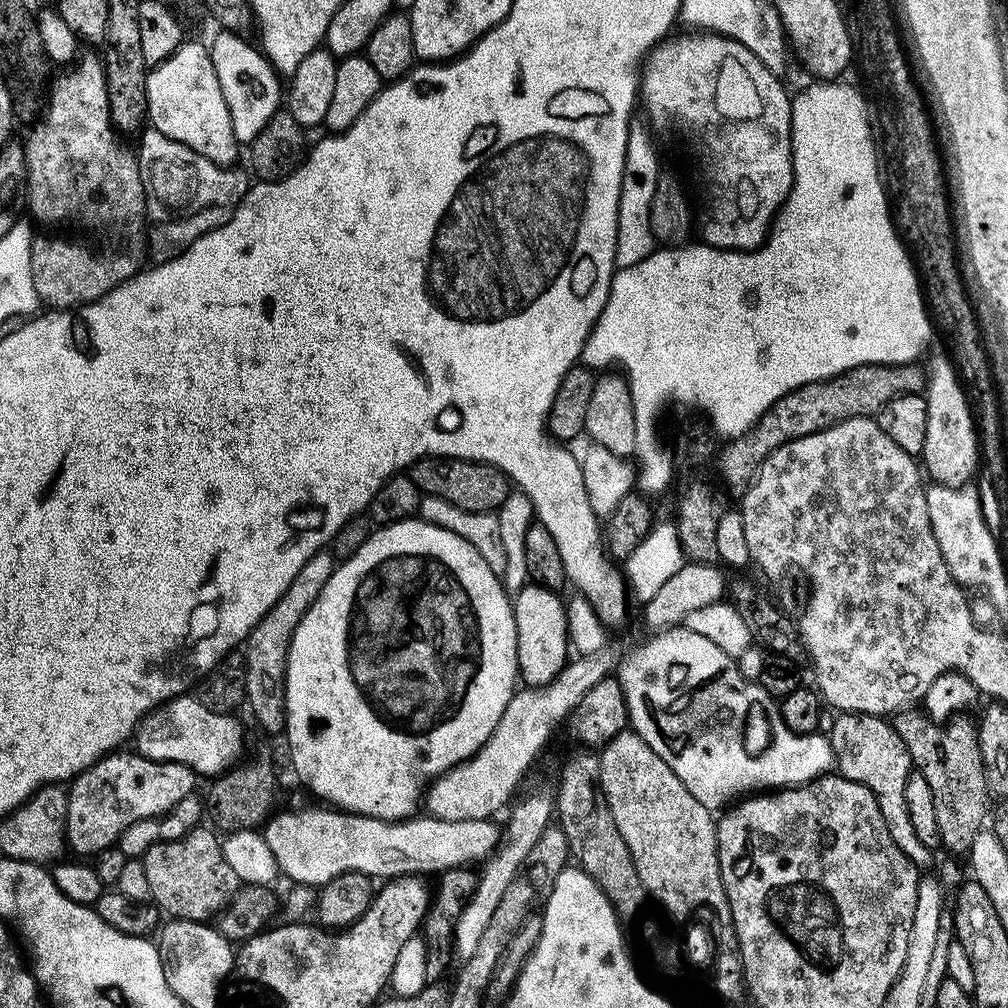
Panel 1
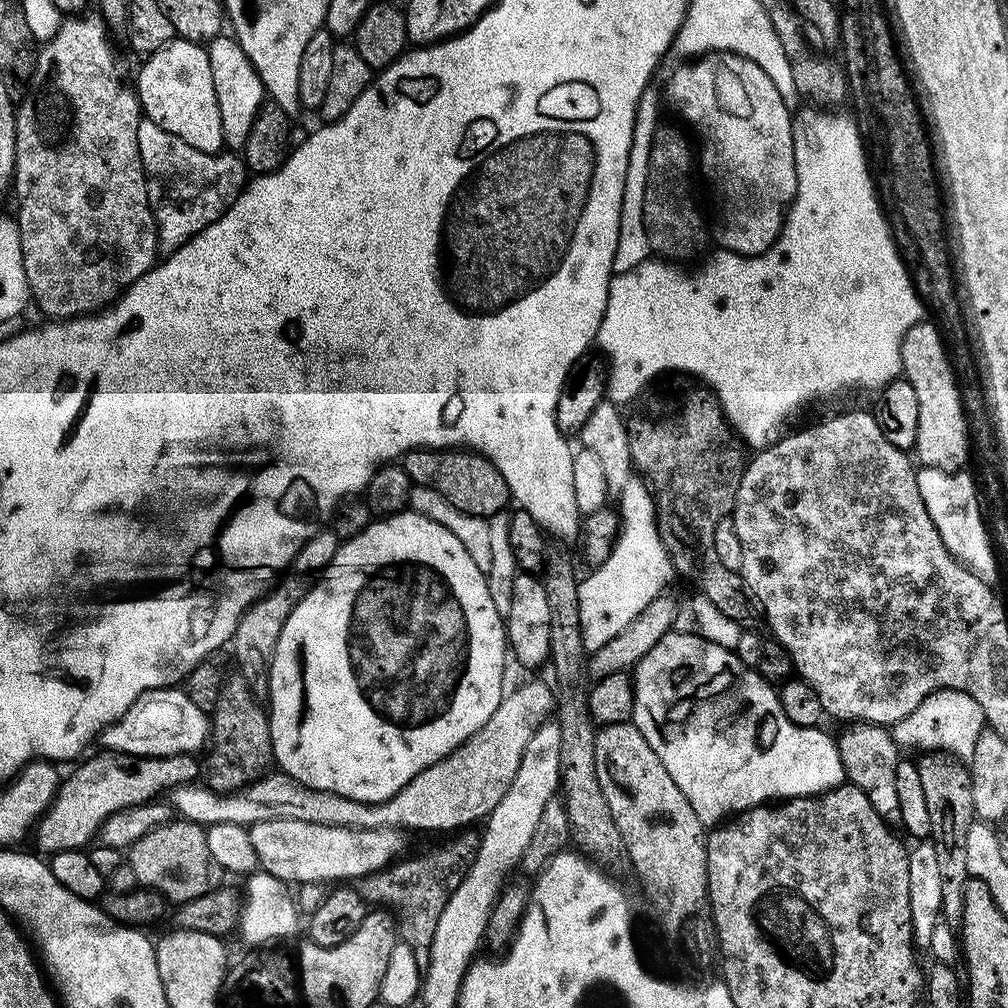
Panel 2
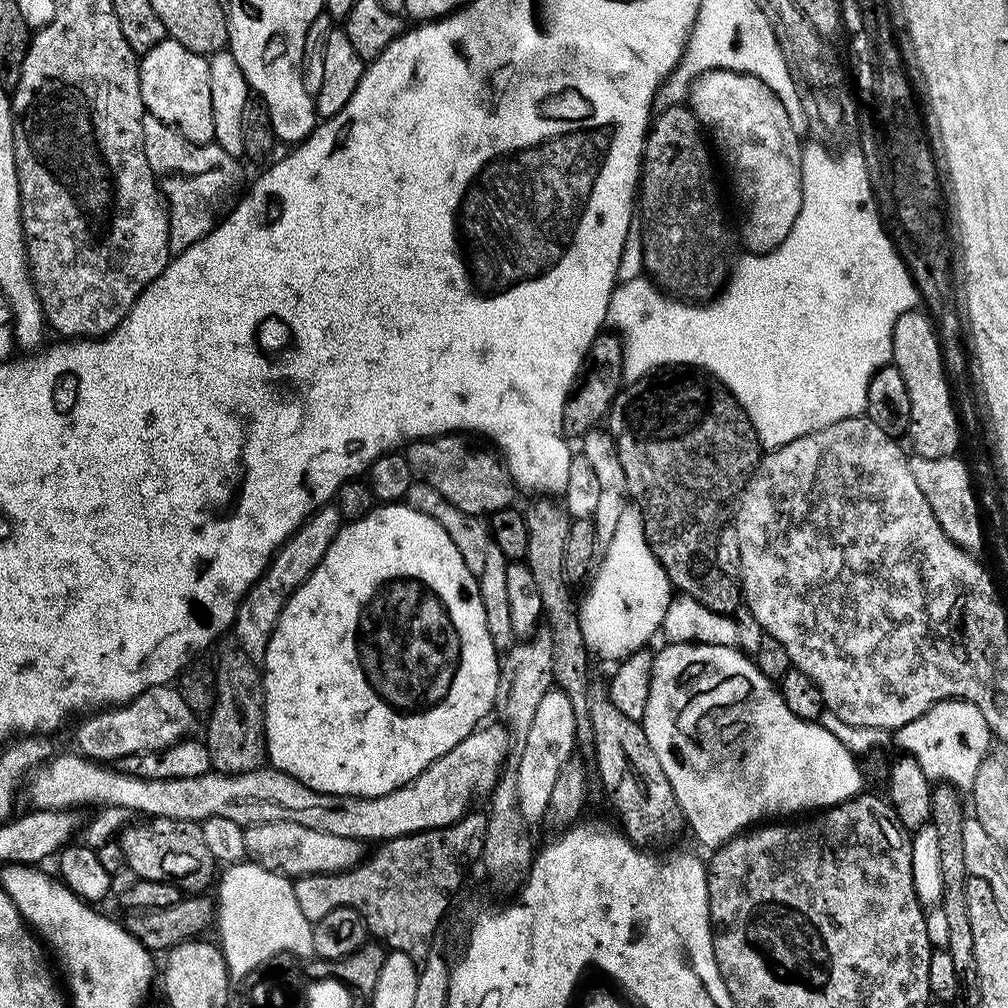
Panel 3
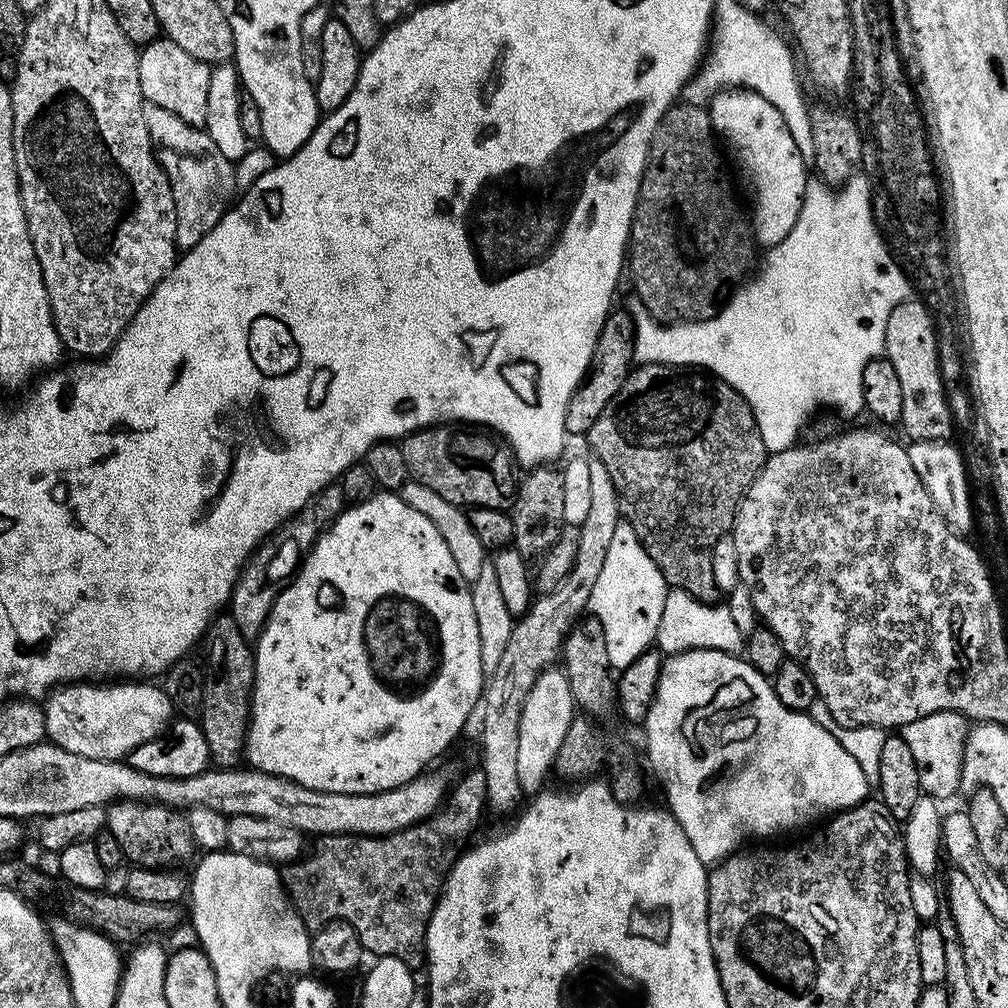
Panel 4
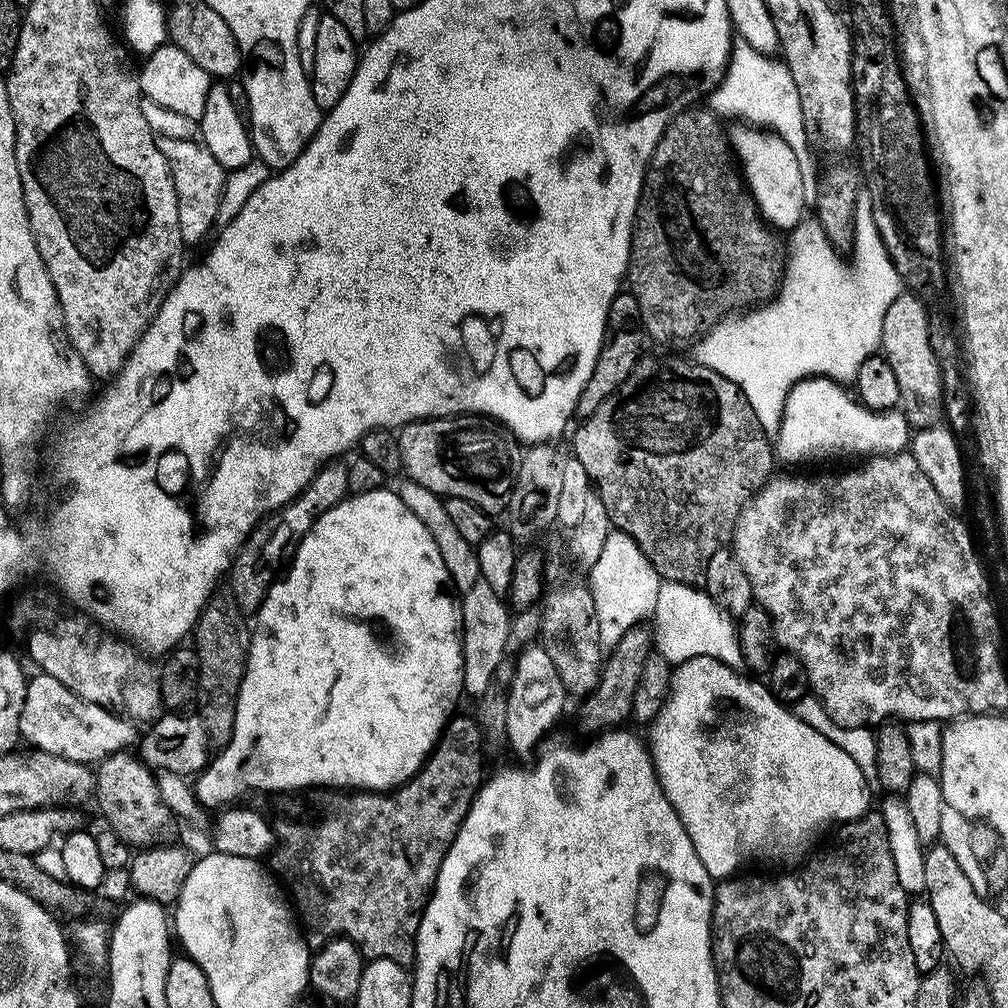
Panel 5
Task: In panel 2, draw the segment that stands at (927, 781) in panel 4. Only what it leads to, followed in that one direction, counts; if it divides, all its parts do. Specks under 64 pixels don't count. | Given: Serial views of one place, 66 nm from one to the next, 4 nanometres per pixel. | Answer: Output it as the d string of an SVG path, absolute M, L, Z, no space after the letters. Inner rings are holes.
M940 688L924 698L906 718L891 725L890 731L901 748L920 748L922 752L942 751L968 760L986 725L985 711L972 696L953 688Z

